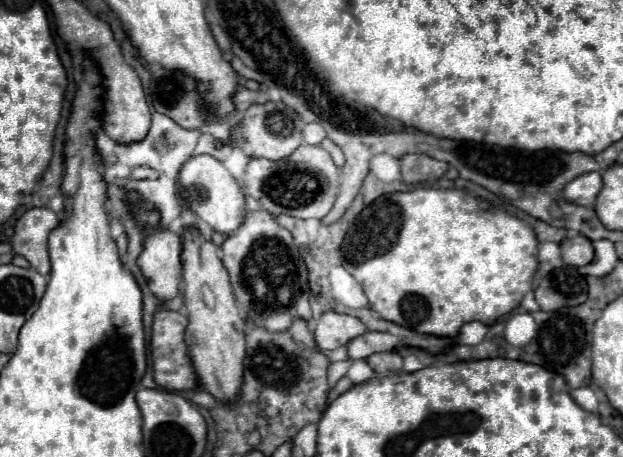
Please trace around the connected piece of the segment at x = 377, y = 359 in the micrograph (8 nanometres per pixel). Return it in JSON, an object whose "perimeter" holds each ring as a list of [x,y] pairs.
{"perimeter":[[[380,352],[380,354],[372,354],[366,358],[366,362],[370,364],[370,368],[380,374],[396,374],[402,370],[402,356],[398,352]]]}

